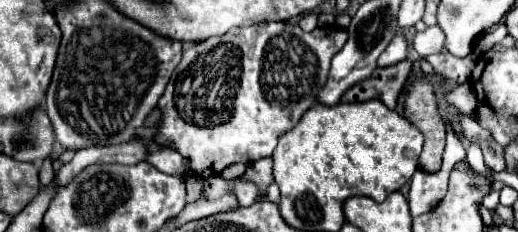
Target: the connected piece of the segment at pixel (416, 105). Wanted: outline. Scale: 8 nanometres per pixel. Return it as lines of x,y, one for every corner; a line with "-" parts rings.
415,77
405,97
405,119
421,129
425,145
419,155
419,169
435,173
441,169
441,155
445,147
445,125
437,111
433,81
429,77

